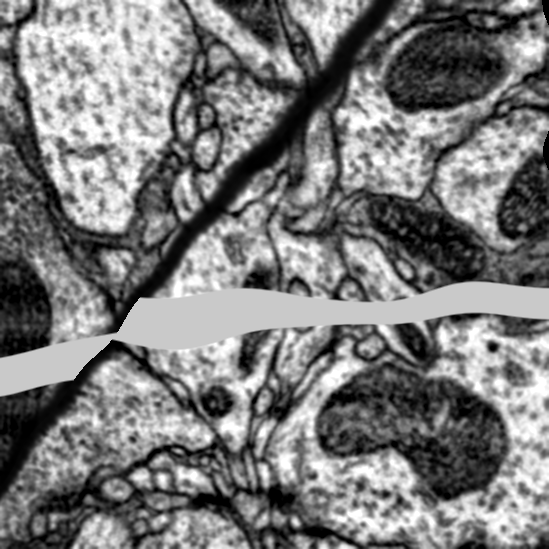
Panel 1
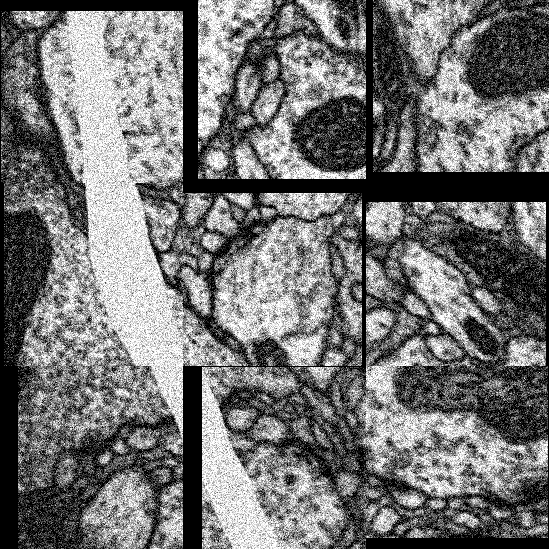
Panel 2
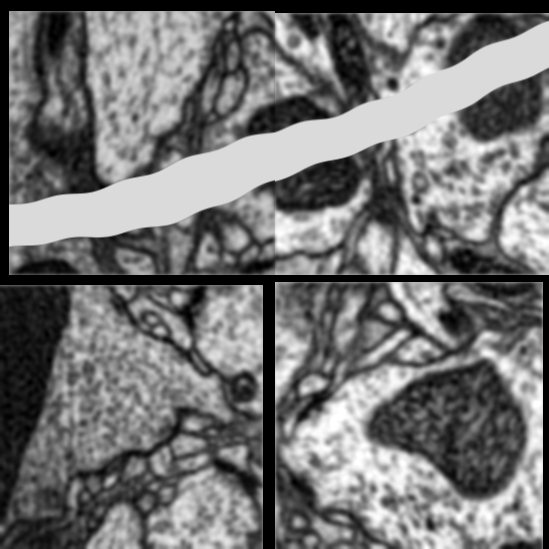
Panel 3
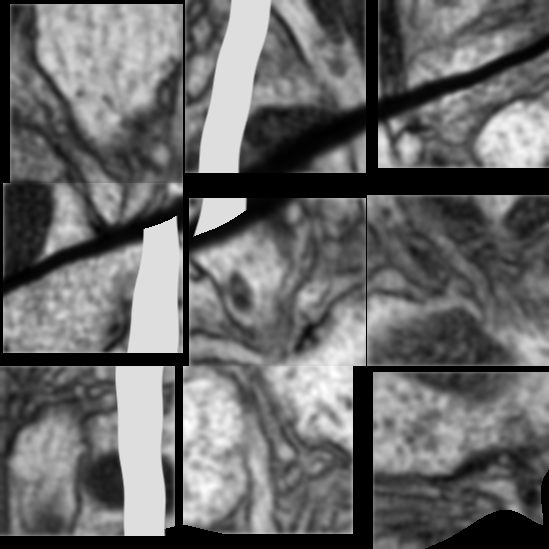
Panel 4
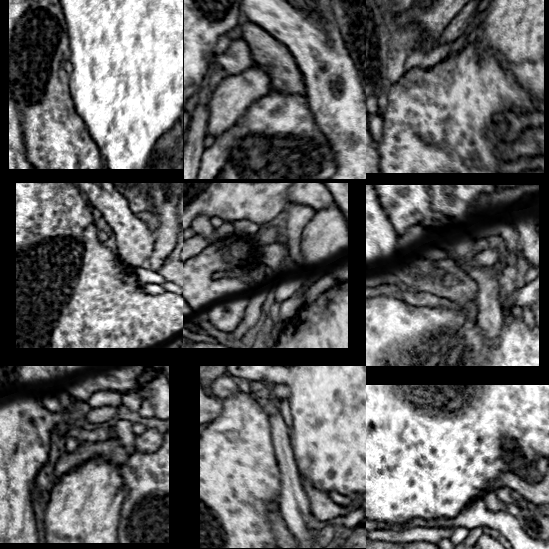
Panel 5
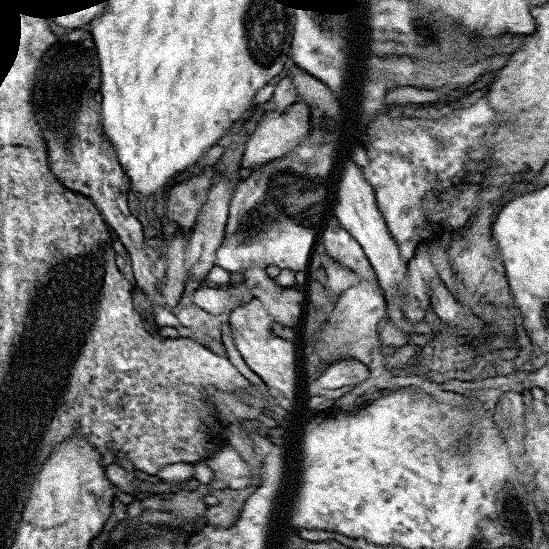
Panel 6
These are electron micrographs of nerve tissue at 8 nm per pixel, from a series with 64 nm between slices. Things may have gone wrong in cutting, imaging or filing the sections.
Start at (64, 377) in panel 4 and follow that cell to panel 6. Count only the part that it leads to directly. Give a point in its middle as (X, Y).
(122, 480)

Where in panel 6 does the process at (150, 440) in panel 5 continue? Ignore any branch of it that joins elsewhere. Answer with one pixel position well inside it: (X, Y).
(221, 517)

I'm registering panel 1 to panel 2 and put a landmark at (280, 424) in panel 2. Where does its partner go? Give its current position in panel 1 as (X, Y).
(197, 477)

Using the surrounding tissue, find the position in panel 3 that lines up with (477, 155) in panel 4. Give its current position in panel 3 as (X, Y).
(505, 250)

